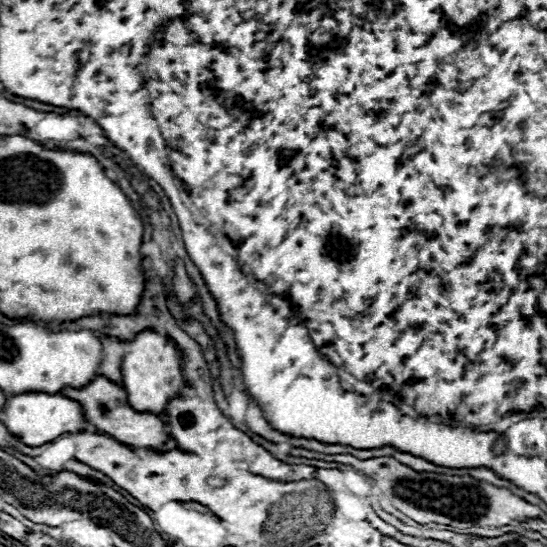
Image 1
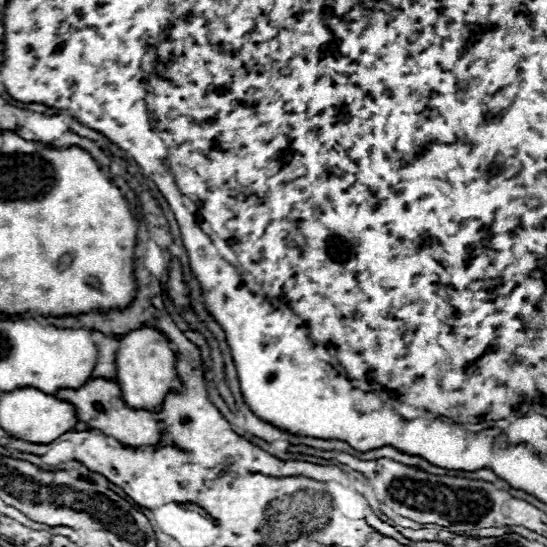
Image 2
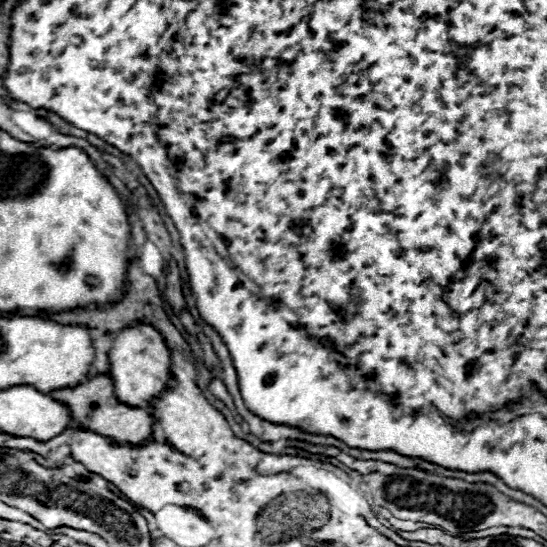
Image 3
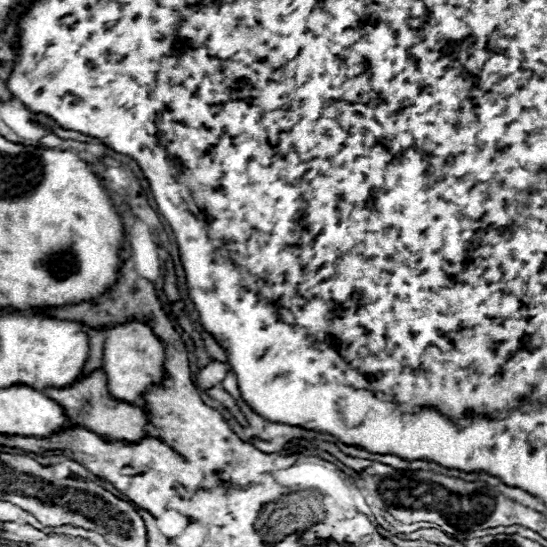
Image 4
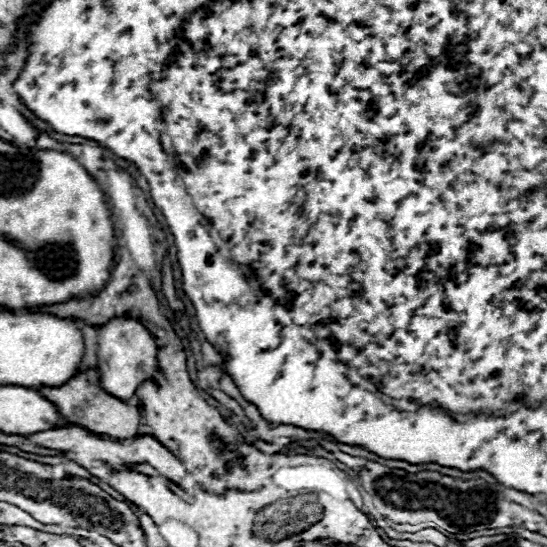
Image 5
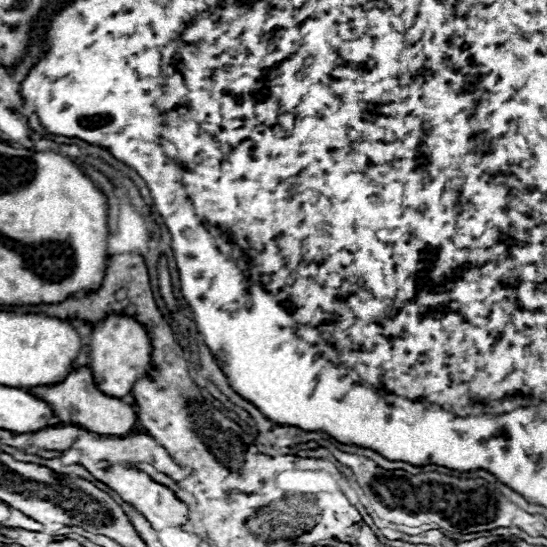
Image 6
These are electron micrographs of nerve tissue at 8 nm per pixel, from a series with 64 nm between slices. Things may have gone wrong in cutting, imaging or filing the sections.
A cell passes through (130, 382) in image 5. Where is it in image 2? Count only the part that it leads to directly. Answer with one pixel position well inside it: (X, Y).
(146, 368)

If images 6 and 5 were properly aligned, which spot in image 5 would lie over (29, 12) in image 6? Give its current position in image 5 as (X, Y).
(29, 12)

